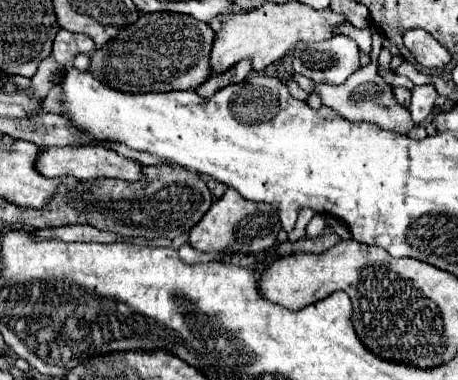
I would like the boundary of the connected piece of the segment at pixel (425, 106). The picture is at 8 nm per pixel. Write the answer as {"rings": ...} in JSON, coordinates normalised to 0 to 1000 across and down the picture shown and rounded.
{"rings":[[[921,224],[921,229],[900,234],[900,271],[895,271],[891,292],[908,329],[926,324],[930,308],[943,297],[952,255],[956,255],[956,245],[952,245],[948,224]]]}

